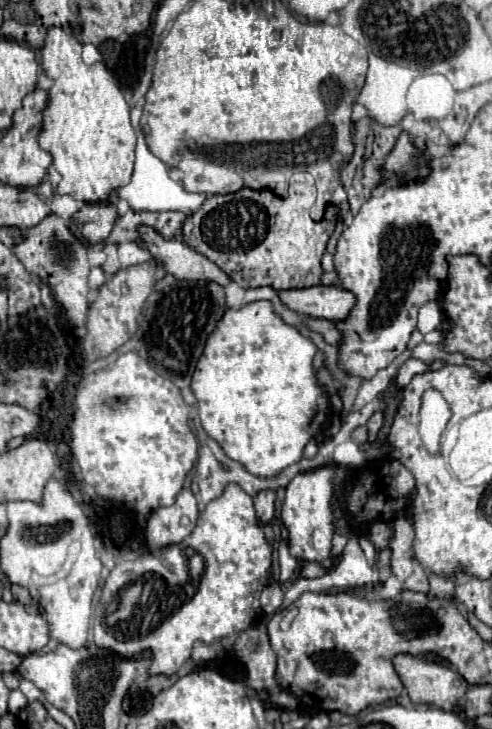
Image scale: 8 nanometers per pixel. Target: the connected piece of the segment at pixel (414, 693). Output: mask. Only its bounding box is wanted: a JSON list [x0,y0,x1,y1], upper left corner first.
[394,654,468,712]

